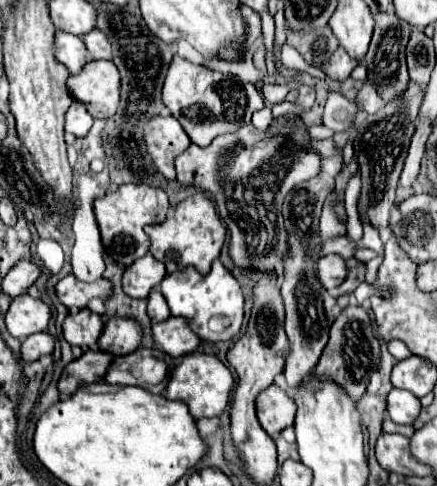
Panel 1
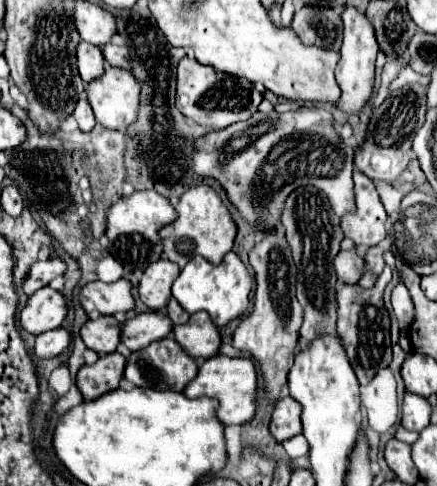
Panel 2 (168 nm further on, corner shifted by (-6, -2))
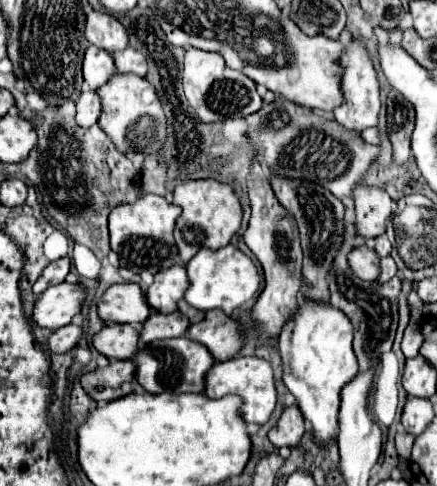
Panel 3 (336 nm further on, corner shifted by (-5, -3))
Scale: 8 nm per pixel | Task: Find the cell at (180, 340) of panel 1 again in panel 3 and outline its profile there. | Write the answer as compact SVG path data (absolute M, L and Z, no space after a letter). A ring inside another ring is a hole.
M208 310L202 322L188 326L184 336L204 344L218 362L234 358L242 348L236 322L224 316L220 310Z

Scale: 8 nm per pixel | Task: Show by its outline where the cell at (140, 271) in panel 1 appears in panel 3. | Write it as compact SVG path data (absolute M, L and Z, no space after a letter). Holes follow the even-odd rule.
M174 264L166 270L160 270L154 276L152 286L146 290L146 300L154 310L170 314L176 310L176 302L182 298L184 290L186 290L186 268Z

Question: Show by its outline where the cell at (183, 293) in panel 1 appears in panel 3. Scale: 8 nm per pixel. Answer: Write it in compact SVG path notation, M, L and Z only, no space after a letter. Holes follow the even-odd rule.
M228 244L216 252L202 248L198 254L186 264L188 272L188 288L184 292L184 300L202 312L208 310L222 310L226 316L230 316L238 306L248 302L260 286L260 274L254 262L242 254L236 246Z

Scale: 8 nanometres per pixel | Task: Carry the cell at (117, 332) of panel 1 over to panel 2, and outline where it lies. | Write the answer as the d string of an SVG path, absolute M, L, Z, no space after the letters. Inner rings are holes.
M149 311L149 313L139 313L133 319L129 319L123 325L123 335L121 341L129 347L129 351L139 351L145 345L165 339L173 331L173 321L159 313L159 311Z

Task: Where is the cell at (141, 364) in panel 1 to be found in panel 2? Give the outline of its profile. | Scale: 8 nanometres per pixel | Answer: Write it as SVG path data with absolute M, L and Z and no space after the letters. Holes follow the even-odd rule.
M165 337L161 341L147 345L145 349L133 351L131 357L127 359L125 377L137 387L149 387L157 391L183 391L185 385L191 379L195 379L197 371L199 371L197 361L191 355L187 355L185 349L181 349L173 337Z

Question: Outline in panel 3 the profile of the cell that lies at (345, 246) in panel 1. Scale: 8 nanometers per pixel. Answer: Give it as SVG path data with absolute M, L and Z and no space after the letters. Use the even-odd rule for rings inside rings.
M358 184L354 188L354 210L356 210L356 232L360 238L370 240L386 232L386 222L392 214L390 196L376 186Z

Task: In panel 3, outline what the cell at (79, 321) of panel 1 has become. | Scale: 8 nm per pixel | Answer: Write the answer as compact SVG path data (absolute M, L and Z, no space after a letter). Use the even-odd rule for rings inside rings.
M110 324L94 334L92 344L108 358L128 360L136 352L138 330L134 330L130 324Z

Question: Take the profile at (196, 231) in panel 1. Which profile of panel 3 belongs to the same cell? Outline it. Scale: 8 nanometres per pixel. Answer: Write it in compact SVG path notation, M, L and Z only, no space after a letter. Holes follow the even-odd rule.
M194 180L176 186L174 190L174 204L182 208L180 218L174 226L174 240L178 246L178 258L182 264L188 264L188 260L202 248L220 250L226 244L230 244L232 236L238 232L242 222L242 206L236 194L228 184L220 184L216 180Z

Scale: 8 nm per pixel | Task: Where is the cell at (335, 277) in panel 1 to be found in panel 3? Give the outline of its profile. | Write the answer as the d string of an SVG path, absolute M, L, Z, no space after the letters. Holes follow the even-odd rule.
M358 246L348 254L348 264L350 264L352 272L362 280L372 282L378 278L378 274L380 274L378 262L380 262L380 258L376 256L376 252L366 246Z

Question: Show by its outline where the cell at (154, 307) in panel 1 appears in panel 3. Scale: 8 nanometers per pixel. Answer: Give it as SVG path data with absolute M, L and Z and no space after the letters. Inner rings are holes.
M180 300L180 302L178 302L178 310L180 310L182 314L186 314L186 316L188 316L190 324L194 324L194 322L200 322L200 320L204 318L204 312L200 312L200 310L194 310L194 308L192 308L192 306L188 306L184 300Z

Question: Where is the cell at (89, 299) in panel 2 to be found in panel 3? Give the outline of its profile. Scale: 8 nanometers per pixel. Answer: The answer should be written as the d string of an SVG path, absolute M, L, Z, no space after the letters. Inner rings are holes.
M130 282L110 286L98 302L98 316L106 324L142 324L150 316L150 312L152 308L148 306L140 286Z

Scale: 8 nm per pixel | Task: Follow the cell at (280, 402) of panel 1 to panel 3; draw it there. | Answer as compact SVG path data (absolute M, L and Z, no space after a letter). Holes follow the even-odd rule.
M288 406L282 412L278 424L268 432L268 438L276 448L282 446L292 448L300 442L302 434L304 434L304 418L296 406Z

